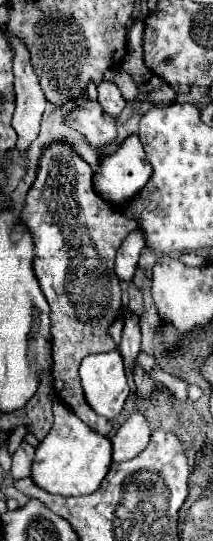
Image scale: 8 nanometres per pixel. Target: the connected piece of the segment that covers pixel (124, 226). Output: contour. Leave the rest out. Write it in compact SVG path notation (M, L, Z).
M51 144L41 156L41 168L21 220L29 226L35 240L35 276L51 306L53 336L53 384L57 396L89 428L107 436L111 420L95 414L83 396L79 382L79 362L93 352L109 352L115 342L109 326L121 314L121 284L113 270L115 252L129 232L137 228L135 220L121 216L109 202L93 190L91 168L65 144Z

